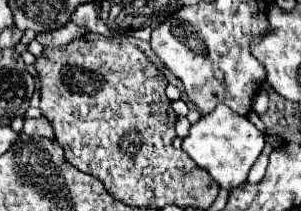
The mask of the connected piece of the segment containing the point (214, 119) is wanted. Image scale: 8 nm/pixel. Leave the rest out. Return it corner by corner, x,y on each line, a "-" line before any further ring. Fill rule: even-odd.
217,106
213,112
203,114
197,124
191,126
189,136
183,138
183,150
193,158
201,168
205,168
213,180
225,188
233,190
247,180
247,174
265,146
265,134
249,122
247,116
233,112
231,108

